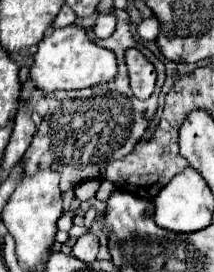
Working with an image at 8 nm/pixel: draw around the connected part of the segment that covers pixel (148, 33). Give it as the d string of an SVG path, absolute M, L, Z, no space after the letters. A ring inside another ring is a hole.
M154 17L140 21L138 23L138 35L146 41L156 41L158 35L160 35L160 23Z

